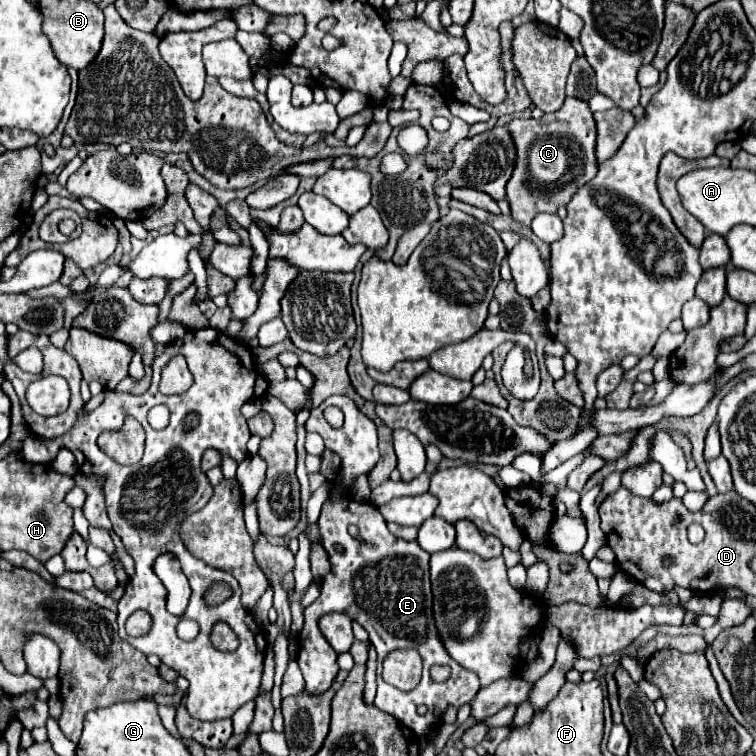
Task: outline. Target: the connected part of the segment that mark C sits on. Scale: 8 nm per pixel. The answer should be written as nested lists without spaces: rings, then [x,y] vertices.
[[[567,97],[559,111],[545,113],[541,119],[513,119],[507,127],[517,143],[517,165],[507,183],[511,217],[517,223],[529,225],[541,211],[557,213],[557,207],[567,205],[573,193],[597,173],[597,127],[587,101]]]

